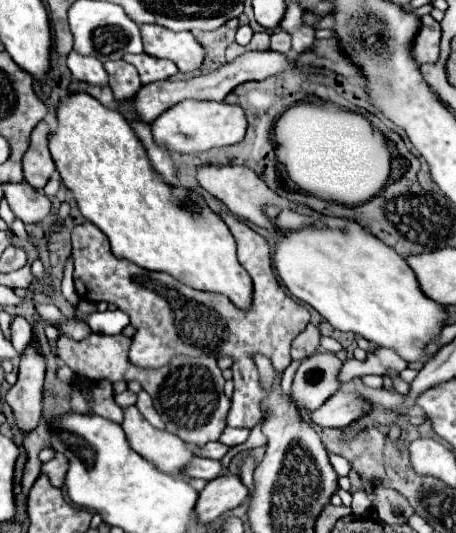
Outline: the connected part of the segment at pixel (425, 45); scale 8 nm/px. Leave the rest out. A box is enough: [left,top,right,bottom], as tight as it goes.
[414,16,440,64]

